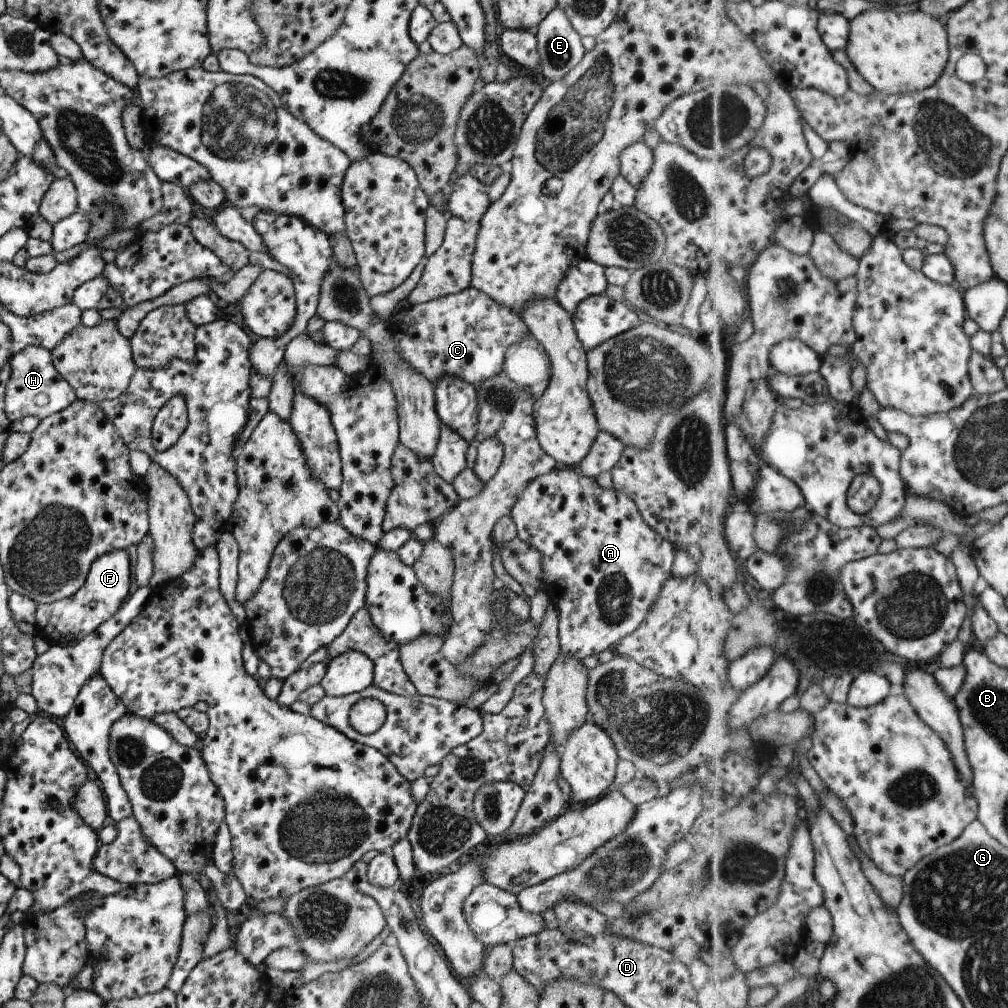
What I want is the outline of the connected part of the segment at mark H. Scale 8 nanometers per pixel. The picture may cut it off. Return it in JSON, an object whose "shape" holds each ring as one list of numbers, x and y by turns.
{"shape":[[25,346,13,355,9,363,11,371,5,390,5,411,12,423,27,416,46,418,64,410,77,399,74,389,56,370,52,353,47,348]]}

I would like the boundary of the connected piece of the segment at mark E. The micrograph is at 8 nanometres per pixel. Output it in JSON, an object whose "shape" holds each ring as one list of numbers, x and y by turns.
{"shape":[[556,7,536,28,541,72,547,82,564,78,587,52,566,13]]}

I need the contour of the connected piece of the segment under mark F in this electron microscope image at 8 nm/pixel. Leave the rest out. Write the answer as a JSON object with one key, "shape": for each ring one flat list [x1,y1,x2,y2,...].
{"shape":[[116,549,99,556,91,564,80,590,77,590,71,597,37,605,35,636,40,635,45,638,51,646,70,645,86,638,87,634,96,630,101,623,106,622,120,610,122,602,130,594,130,582,132,582,132,576,130,576,127,551]]}

